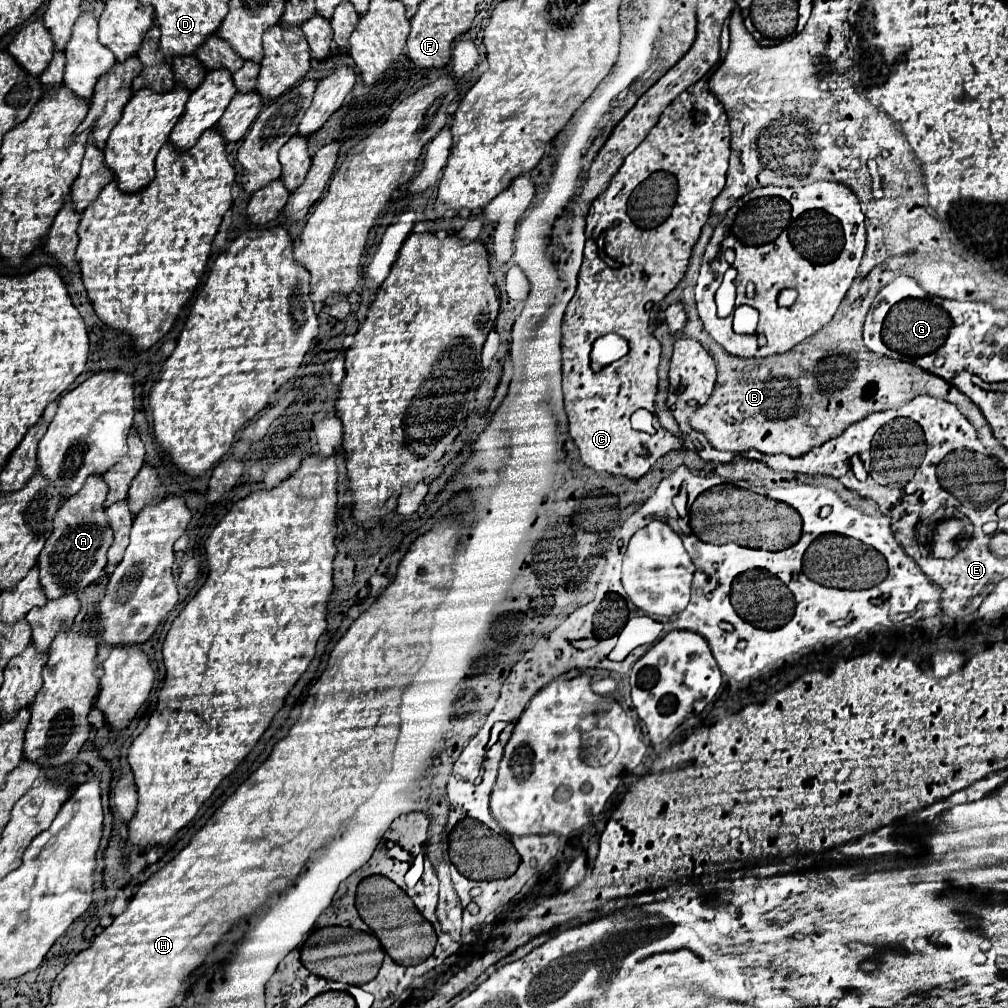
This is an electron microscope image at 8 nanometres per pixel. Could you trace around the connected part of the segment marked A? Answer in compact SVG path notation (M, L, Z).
M89 477L83 489L61 505L53 519L53 533L39 553L39 581L47 599L57 599L65 593L79 593L89 587L105 569L107 549L113 543L113 533L107 523L103 501L107 495L107 483L103 477Z

